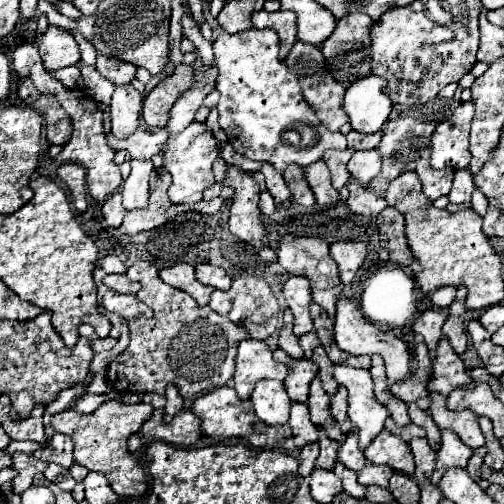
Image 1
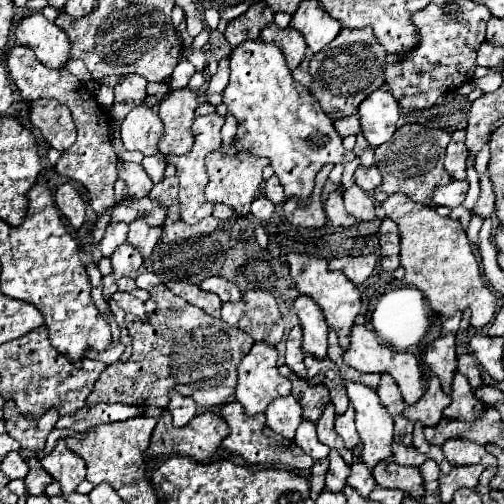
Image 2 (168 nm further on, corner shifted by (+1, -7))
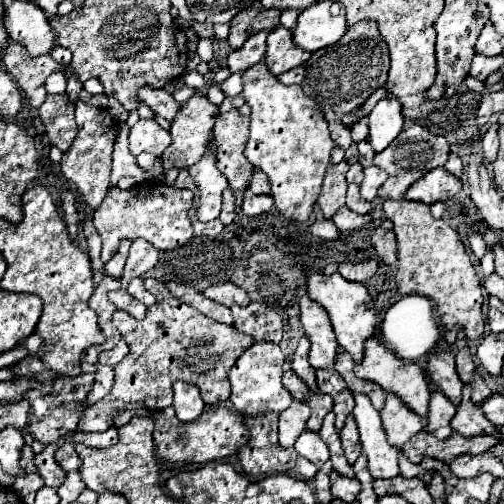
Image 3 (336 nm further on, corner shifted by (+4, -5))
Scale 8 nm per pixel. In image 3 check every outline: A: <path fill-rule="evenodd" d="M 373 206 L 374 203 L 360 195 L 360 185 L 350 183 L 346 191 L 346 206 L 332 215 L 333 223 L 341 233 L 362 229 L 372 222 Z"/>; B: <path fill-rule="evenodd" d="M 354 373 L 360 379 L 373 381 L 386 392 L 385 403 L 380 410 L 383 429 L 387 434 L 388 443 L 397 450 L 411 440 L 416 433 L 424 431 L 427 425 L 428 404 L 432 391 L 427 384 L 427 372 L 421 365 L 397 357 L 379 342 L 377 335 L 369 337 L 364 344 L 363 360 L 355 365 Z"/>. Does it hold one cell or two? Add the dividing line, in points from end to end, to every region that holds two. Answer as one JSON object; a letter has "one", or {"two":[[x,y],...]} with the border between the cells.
{"A":{"two":[[346,206],[358,213],[372,213]]},"B":{"two":[[386,392],[393,392],[413,411],[425,418]]}}

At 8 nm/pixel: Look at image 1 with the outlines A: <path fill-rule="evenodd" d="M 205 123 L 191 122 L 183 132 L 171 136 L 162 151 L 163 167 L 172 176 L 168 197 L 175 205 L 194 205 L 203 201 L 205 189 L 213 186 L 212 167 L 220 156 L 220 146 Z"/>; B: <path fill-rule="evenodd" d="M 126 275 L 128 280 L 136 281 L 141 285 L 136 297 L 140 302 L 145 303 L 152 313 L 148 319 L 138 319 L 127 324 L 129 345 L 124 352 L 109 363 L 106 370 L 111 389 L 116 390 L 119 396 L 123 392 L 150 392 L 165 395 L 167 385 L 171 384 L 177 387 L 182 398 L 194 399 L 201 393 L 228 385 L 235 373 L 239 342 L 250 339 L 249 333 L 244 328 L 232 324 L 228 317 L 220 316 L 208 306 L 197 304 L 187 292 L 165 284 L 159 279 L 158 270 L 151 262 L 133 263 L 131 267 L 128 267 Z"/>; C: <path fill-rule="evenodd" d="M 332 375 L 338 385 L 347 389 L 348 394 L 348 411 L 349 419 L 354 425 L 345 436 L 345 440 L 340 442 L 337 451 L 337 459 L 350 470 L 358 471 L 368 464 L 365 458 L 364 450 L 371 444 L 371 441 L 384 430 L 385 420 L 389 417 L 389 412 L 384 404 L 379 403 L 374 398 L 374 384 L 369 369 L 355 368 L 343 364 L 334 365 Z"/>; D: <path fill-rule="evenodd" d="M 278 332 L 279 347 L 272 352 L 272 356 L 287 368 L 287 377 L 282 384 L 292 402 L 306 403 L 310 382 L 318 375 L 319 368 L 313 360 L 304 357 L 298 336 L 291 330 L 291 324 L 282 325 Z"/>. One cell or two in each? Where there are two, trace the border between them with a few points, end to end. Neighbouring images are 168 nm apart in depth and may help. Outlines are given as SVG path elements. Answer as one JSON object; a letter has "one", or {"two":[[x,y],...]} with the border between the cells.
{"A":"one","B":"one","C":{"two":[[355,426],[357,445],[363,451]]},"D":{"two":[[278,348],[280,347],[294,358],[303,357]]}}

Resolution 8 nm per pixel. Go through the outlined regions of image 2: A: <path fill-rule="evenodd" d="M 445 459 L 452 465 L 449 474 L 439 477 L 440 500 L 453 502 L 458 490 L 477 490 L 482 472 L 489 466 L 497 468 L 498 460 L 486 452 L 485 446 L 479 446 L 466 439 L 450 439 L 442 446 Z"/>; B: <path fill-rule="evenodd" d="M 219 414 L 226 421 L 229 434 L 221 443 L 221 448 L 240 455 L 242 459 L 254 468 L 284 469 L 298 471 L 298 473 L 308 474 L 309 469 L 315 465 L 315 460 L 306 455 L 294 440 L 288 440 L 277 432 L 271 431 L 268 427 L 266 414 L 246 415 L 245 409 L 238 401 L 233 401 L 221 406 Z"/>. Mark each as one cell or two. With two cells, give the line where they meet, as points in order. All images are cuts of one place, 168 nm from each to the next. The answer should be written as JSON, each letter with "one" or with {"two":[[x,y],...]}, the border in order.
{"A":{"two":[[452,466],[478,464],[484,468]]},"B":"one"}

